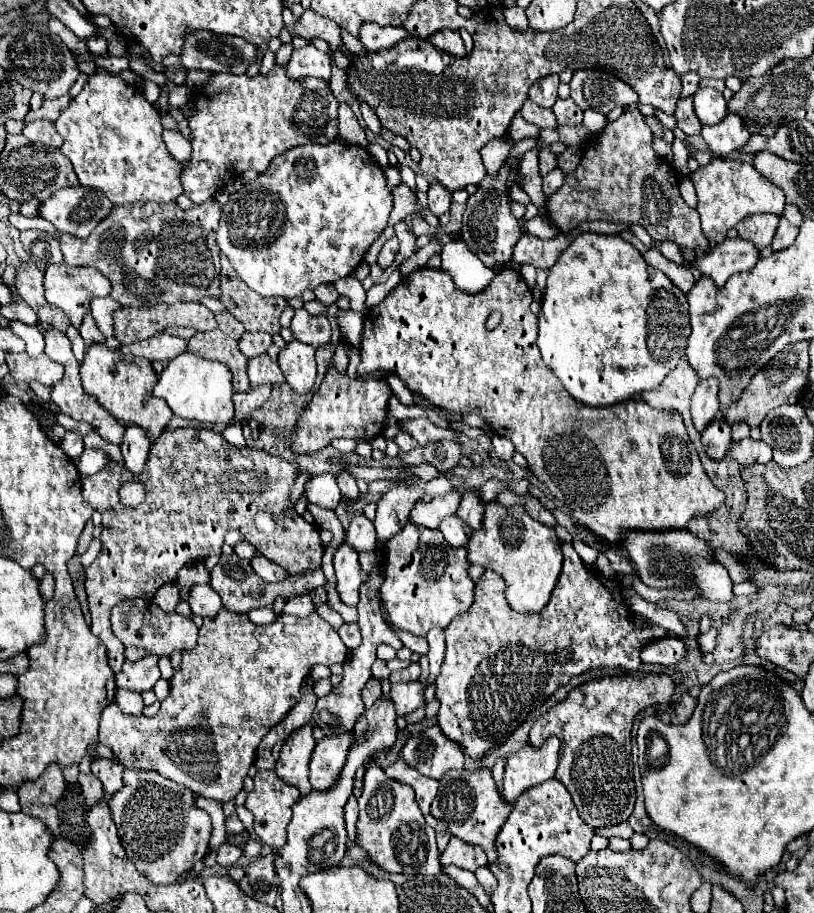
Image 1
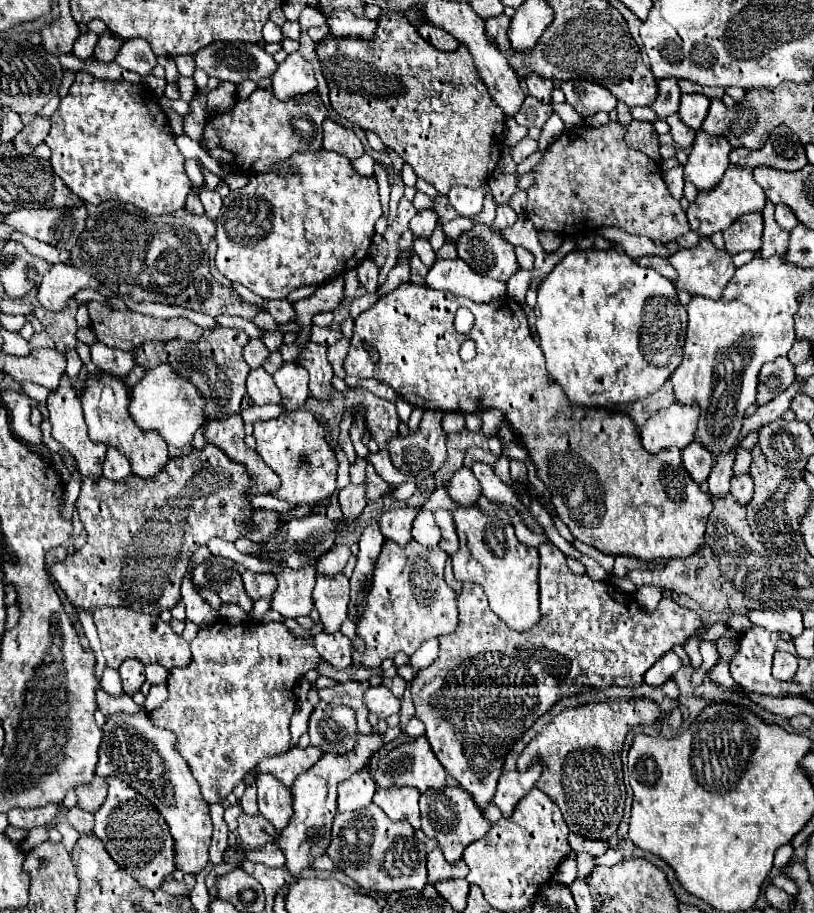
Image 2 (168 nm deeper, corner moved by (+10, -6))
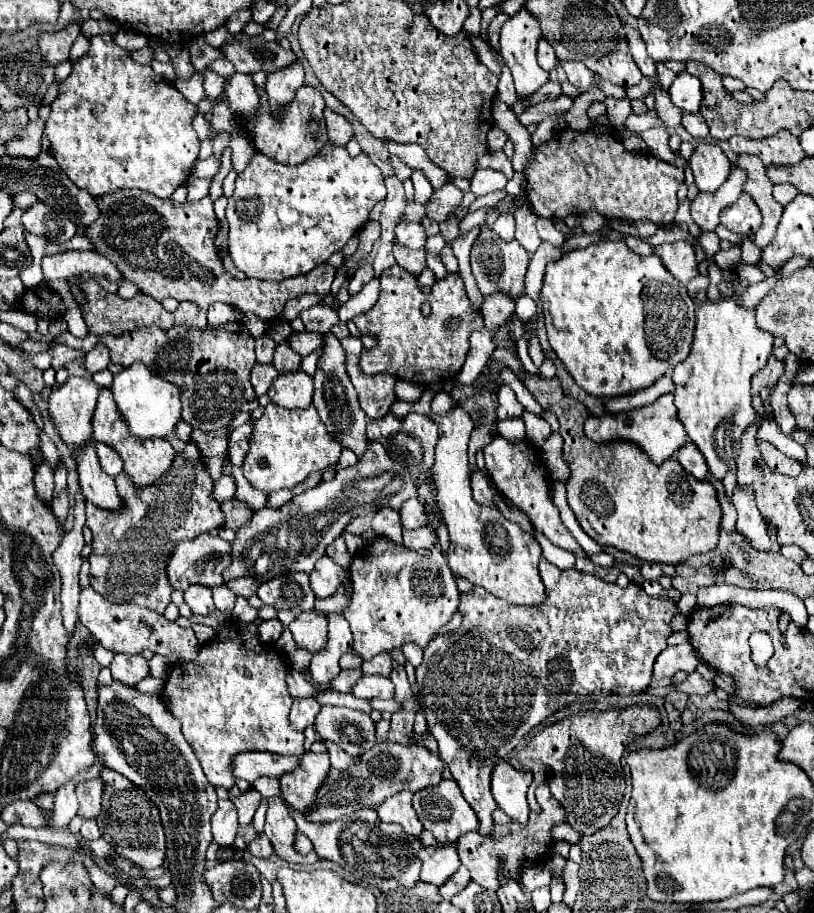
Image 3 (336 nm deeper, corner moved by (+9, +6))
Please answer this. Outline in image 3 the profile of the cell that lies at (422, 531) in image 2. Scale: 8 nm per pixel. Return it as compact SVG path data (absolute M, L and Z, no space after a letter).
M419 499L405 501L399 513L401 513L403 529L421 529L427 523L427 507Z

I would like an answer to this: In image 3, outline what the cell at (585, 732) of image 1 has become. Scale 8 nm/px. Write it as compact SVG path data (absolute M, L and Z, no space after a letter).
M635 705L625 709L607 709L607 711L583 711L579 715L569 715L553 725L547 725L543 731L539 731L525 749L521 749L513 761L519 771L533 771L533 785L529 789L529 807L537 809L535 805L535 789L537 783L547 783L553 797L561 801L561 805L567 811L567 823L579 831L579 833L593 833L603 827L617 815L623 791L625 791L625 773L621 769L621 755L623 749L643 733L653 731L661 723L659 709L651 705Z

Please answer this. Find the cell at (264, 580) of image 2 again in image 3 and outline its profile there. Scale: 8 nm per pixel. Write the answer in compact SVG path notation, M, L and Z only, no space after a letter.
M239 577L227 583L227 587L235 593L235 595L243 595L243 597L251 597L253 593L257 593L259 581L255 577Z

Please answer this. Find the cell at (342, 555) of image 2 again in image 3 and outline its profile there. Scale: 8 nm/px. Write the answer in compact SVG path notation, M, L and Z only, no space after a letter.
M323 555L311 573L311 589L317 595L317 599L325 599L335 593L339 583L345 577L345 569L339 567L329 555Z

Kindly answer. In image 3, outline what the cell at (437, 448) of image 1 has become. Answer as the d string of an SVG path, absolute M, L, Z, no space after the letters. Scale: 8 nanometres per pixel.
M389 413L383 419L375 419L367 423L367 437L381 443L399 465L403 465L413 477L419 477L421 473L429 471L433 465L433 451L439 439L439 425L435 423L435 419L421 413L409 413L401 419Z

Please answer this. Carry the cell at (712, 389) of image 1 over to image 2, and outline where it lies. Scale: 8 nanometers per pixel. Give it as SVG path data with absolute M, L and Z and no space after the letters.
M672 403L656 411L644 427L640 427L640 441L648 453L658 453L666 447L684 449L694 441L694 431L698 423L698 407L696 405L678 405Z

